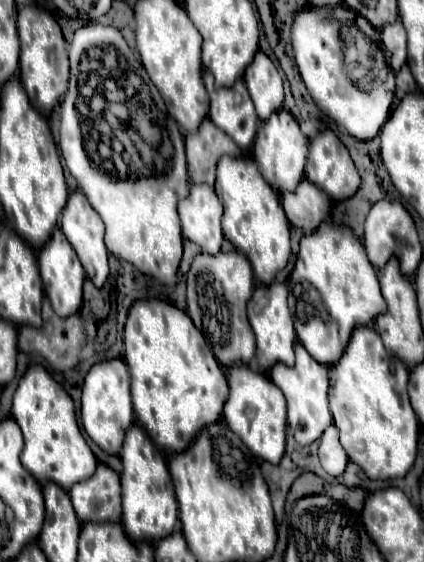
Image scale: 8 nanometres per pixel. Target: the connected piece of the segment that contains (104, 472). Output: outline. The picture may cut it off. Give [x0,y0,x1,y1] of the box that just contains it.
[69,465,121,523]

